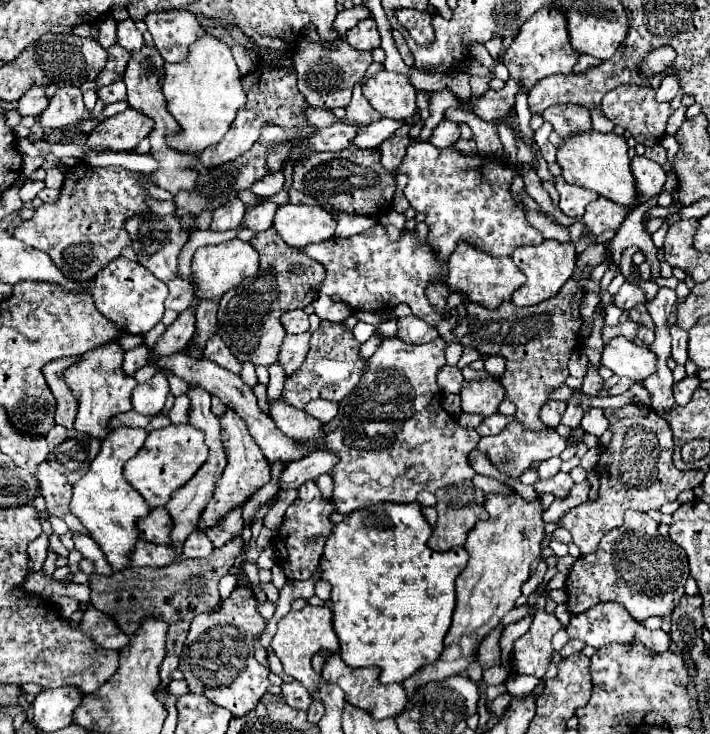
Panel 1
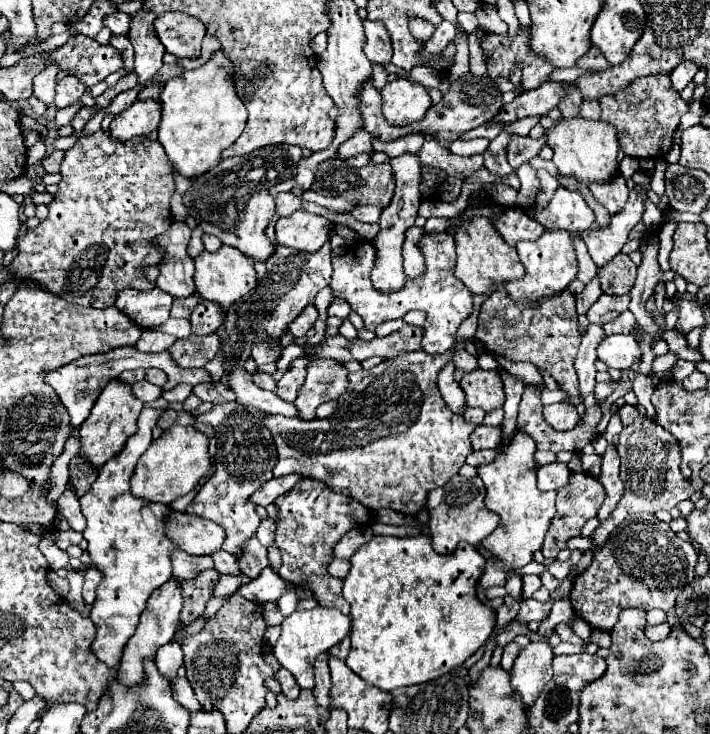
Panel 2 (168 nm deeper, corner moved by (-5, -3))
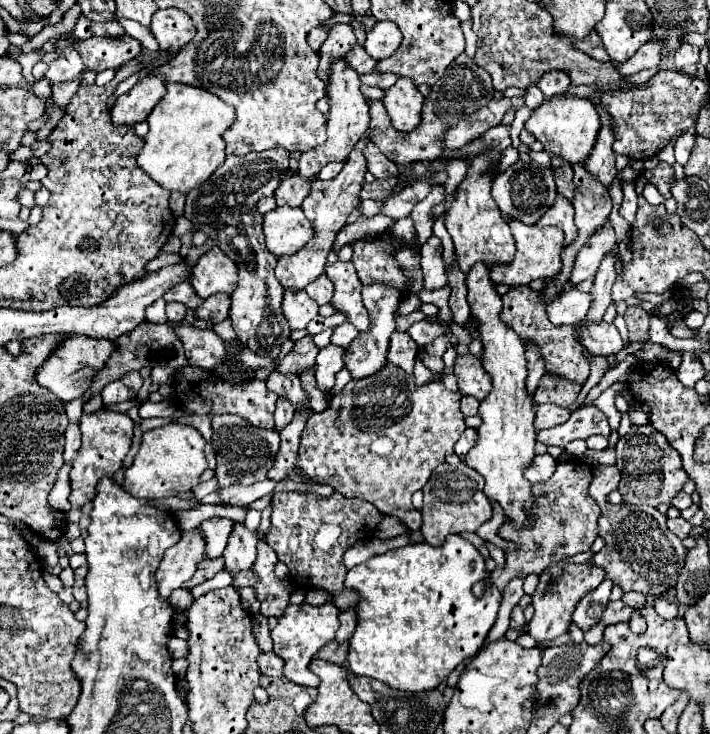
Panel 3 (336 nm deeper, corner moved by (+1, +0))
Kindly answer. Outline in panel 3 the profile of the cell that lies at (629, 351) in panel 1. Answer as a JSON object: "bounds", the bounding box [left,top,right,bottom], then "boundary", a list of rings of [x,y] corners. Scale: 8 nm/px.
{"bounds":[578,322,622,356],"boundary":[[[584,322],[578,326],[578,338],[582,346],[590,354],[602,354],[602,356],[614,356],[622,350],[622,338],[614,324],[608,322]]]}

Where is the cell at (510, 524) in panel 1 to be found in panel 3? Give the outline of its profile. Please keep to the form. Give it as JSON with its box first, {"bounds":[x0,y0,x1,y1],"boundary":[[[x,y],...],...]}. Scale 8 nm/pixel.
{"bounds":[464,262,536,526],"boundary":[[[478,262],[474,264],[474,268],[470,268],[470,272],[466,274],[466,288],[468,288],[466,298],[470,304],[470,318],[476,320],[476,332],[484,346],[482,366],[492,378],[492,390],[480,404],[482,424],[476,430],[478,440],[464,462],[484,476],[486,480],[484,494],[500,502],[506,518],[510,518],[514,526],[530,526],[532,522],[528,520],[528,514],[524,510],[530,508],[532,496],[530,496],[530,482],[522,476],[522,470],[534,458],[536,430],[534,430],[534,408],[532,408],[534,404],[532,404],[532,396],[526,390],[528,370],[526,370],[524,342],[514,330],[510,330],[508,324],[500,320],[502,300],[494,288],[494,282],[488,276],[486,264]]]}

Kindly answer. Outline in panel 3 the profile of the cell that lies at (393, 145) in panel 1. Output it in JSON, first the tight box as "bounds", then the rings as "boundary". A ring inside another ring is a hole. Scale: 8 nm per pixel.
{"bounds":[330,284,400,380],"boundary":[[[372,284],[372,286],[366,286],[362,288],[362,302],[364,302],[364,308],[368,310],[370,314],[370,328],[360,332],[344,322],[340,326],[334,328],[332,332],[332,338],[330,342],[340,346],[340,348],[346,348],[346,354],[344,354],[344,366],[348,368],[348,372],[352,374],[352,380],[362,380],[366,376],[374,376],[374,372],[378,372],[380,368],[386,366],[386,352],[388,352],[388,344],[390,344],[390,336],[394,334],[396,330],[396,324],[394,324],[394,312],[400,304],[400,294],[398,290],[394,288],[388,288],[384,284]],[[358,334],[358,336],[356,336]],[[350,344],[350,346],[348,346]]]}

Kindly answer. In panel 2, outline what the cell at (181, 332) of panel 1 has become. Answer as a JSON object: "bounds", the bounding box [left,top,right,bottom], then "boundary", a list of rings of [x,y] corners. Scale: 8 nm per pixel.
{"bounds":[190,301,222,335],"boundary":[[[200,301],[196,305],[196,309],[190,315],[190,327],[194,335],[208,335],[212,331],[218,329],[218,325],[222,323],[222,309],[218,307],[218,303],[212,301]]]}

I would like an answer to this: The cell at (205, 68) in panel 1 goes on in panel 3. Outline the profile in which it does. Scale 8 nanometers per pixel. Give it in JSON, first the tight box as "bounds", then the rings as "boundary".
{"bounds":[136,82,236,194],"boundary":[[[168,82],[166,86],[168,86],[166,96],[156,104],[152,114],[146,118],[150,130],[144,136],[144,146],[138,152],[136,162],[162,188],[166,188],[170,192],[176,190],[176,192],[186,194],[186,192],[190,192],[190,188],[198,188],[198,184],[202,184],[206,178],[210,178],[214,174],[214,170],[220,164],[224,164],[226,154],[224,154],[222,134],[230,128],[230,124],[234,124],[236,116],[234,116],[234,108],[230,108],[218,96],[214,96],[202,88],[186,86],[186,84],[172,84],[172,82]]]}

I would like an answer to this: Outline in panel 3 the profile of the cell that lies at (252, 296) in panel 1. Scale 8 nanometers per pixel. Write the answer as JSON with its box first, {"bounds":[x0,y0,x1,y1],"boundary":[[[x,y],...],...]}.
{"bounds":[276,130,370,292],"boundary":[[[370,130],[362,134],[360,142],[354,146],[354,150],[350,152],[348,156],[348,162],[344,164],[342,172],[338,174],[338,178],[334,180],[314,180],[314,186],[312,186],[312,192],[310,196],[304,200],[302,204],[302,210],[306,214],[308,220],[314,222],[314,236],[310,240],[310,244],[306,244],[306,248],[302,248],[300,252],[296,252],[294,256],[282,256],[278,258],[278,264],[276,264],[276,278],[280,280],[280,284],[292,292],[296,290],[302,290],[306,288],[306,284],[310,284],[312,280],[316,280],[322,272],[324,272],[324,266],[326,266],[326,256],[332,248],[332,242],[336,238],[336,234],[342,230],[342,226],[346,224],[346,218],[350,216],[350,212],[360,204],[360,190],[362,190],[362,184],[364,184],[364,174],[368,170],[368,164],[366,164],[366,158],[362,156],[366,144],[370,144]]]}

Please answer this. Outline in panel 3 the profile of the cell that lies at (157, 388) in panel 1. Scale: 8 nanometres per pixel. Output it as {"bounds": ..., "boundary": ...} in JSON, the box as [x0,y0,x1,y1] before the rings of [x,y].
{"bounds":[102,382,132,404],"boundary":[[[110,382],[104,390],[102,390],[102,400],[104,404],[118,404],[118,402],[126,402],[130,400],[132,394],[130,390],[122,384],[122,382]]]}

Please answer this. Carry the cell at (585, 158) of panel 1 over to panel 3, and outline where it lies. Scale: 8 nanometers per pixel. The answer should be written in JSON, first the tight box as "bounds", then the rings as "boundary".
{"bounds":[524,94,600,164],"boundary":[[[562,94],[562,96],[546,98],[536,110],[532,110],[532,116],[526,120],[524,128],[530,134],[534,134],[538,142],[544,144],[546,152],[562,156],[570,164],[576,164],[576,162],[584,162],[584,158],[592,152],[600,130],[600,118],[592,100]]]}

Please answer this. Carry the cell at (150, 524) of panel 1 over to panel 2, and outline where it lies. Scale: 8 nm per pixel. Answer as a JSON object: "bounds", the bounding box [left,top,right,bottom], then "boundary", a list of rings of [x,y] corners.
{"bounds":[164,509,224,555],"boundary":[[[174,509],[166,515],[164,531],[168,539],[188,555],[210,555],[218,551],[224,541],[224,529],[220,525]]]}

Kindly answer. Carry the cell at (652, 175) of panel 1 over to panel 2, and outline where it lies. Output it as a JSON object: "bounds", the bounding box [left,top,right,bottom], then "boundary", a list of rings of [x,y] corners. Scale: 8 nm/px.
{"bounds":[580,185,648,267],"boundary":[[[636,185],[630,189],[628,203],[622,211],[612,215],[612,221],[608,229],[586,229],[580,237],[584,239],[588,253],[592,261],[602,267],[606,265],[614,255],[620,253],[622,245],[628,239],[628,233],[634,229],[634,225],[642,219],[644,215],[644,201],[648,199],[648,191],[642,185]]]}

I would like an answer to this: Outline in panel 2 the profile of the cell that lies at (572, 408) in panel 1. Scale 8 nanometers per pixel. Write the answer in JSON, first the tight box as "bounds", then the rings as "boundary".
{"bounds":[576,325,604,399],"boundary":[[[590,325],[588,333],[582,337],[578,355],[576,355],[576,375],[578,375],[578,389],[580,389],[580,399],[586,399],[596,385],[596,369],[594,369],[594,361],[596,361],[596,347],[598,343],[604,339],[604,329],[598,325]]]}

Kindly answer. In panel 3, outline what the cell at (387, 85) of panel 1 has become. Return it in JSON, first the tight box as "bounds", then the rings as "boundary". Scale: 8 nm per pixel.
{"bounds":[384,78,424,132],"boundary":[[[398,78],[398,82],[386,90],[384,106],[396,130],[412,132],[420,124],[424,96],[418,92],[412,80]]]}

